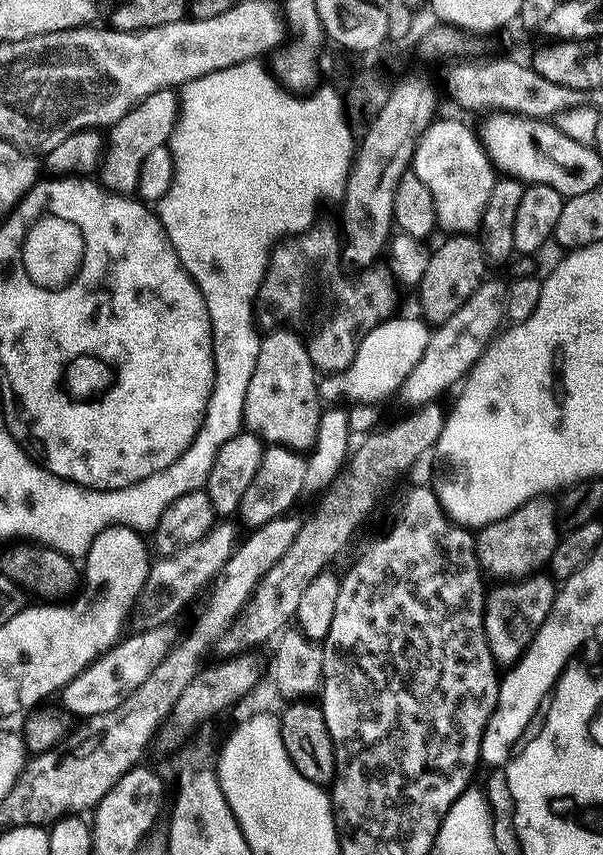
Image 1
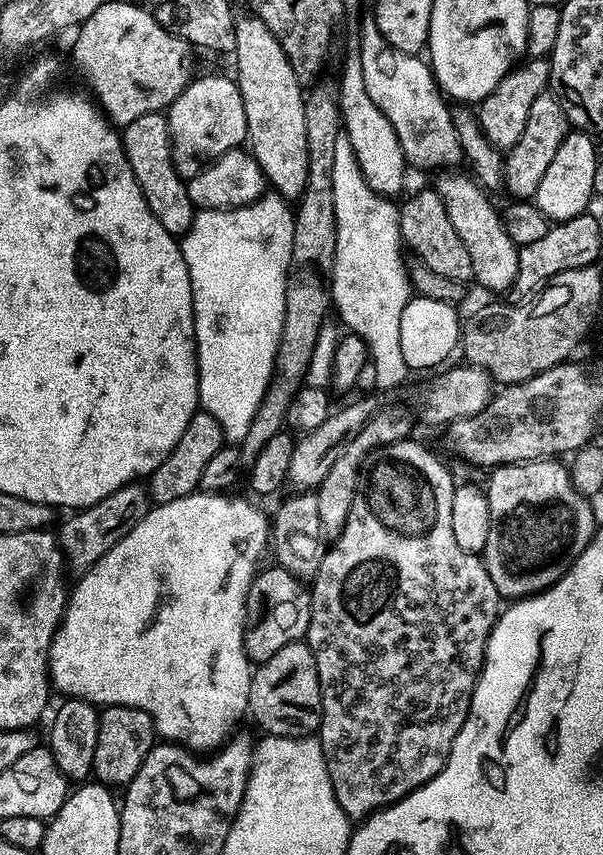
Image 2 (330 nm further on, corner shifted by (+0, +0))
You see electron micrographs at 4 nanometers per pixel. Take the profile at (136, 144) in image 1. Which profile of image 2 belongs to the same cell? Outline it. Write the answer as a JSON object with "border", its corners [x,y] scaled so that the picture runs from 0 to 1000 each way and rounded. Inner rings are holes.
{"border":[[[383,88],[378,89],[338,89],[333,94],[325,91],[313,92],[312,99],[302,105],[292,115],[289,115],[285,122],[279,123],[275,127],[275,135],[279,138],[279,157],[285,163],[287,174],[294,179],[299,178],[305,182],[345,182],[338,185],[357,185],[370,180],[370,178],[380,178],[383,173],[400,172],[406,167],[411,153],[408,152],[408,129],[401,124],[401,110],[398,103],[393,101],[390,92]]]}

